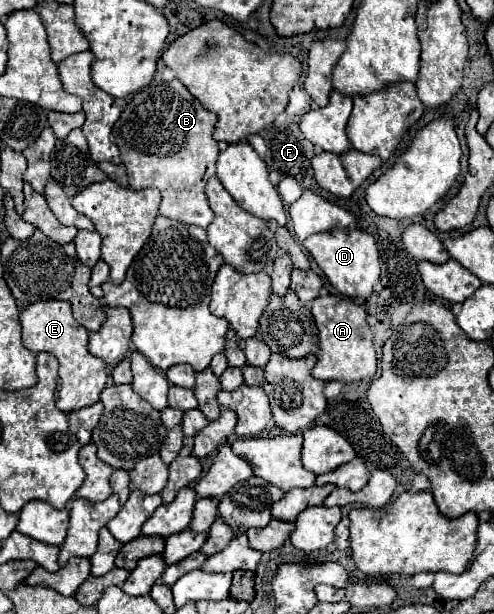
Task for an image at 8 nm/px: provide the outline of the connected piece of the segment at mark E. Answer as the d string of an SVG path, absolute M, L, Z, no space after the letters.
M59 300L35 302L21 312L19 322L21 322L23 346L31 352L45 350L45 352L53 354L59 362L59 388L57 388L57 396L55 396L57 408L63 410L65 414L69 414L73 410L95 404L107 382L105 362L87 350L89 332L87 332L87 328L77 324L77 320L73 318L71 306L67 302L59 302Z

